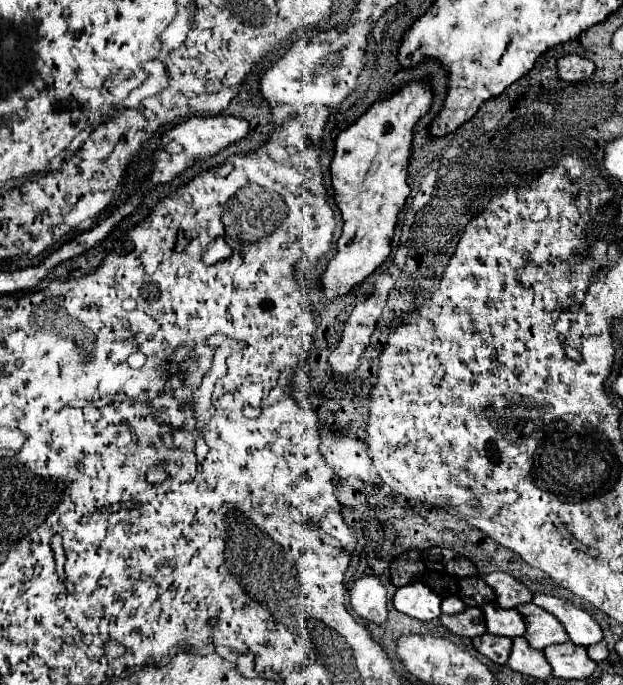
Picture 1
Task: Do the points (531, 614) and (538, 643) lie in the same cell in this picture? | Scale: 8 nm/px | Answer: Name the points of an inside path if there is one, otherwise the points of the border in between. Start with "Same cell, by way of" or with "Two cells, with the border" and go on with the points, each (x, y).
Same cell, by way of (540, 628)

